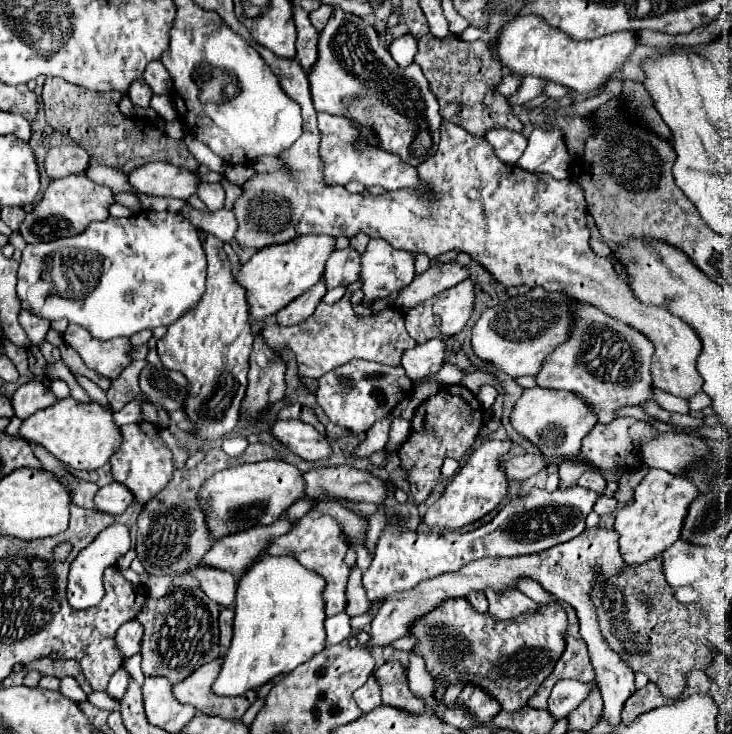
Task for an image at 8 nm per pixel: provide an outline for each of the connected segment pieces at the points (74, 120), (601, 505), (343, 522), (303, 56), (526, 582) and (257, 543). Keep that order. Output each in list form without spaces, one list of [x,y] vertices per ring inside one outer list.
[[[48,78],[44,82],[44,108],[48,124],[62,132],[64,136],[72,138],[78,146],[86,148],[92,156],[92,164],[114,166],[120,168],[124,174],[140,168],[142,164],[162,160],[172,162],[176,166],[196,170],[198,160],[188,152],[184,140],[172,140],[164,132],[160,132],[152,120],[144,118],[126,118],[118,110],[118,102],[122,92],[94,92],[76,84],[70,84],[62,78]]]
[[[600,496],[600,500],[594,504],[594,512],[596,512],[596,514],[600,514],[600,516],[604,516],[604,514],[614,512],[614,510],[616,510],[616,506],[618,506],[618,502],[616,502],[614,498]]]
[[[318,502],[314,508],[324,514],[330,514],[340,524],[340,528],[344,530],[344,534],[348,538],[350,536],[354,536],[358,540],[366,538],[366,518],[360,518],[356,512],[348,510],[346,506],[338,504],[338,502]]]
[[[294,8],[294,22],[298,28],[298,40],[296,40],[296,56],[300,66],[310,72],[312,66],[318,60],[318,30],[310,24],[308,12]]]
[[[527,578],[519,580],[517,589],[538,604],[548,605],[557,602],[554,596],[546,592],[537,582]]]
[[[282,516],[266,528],[250,528],[250,532],[226,536],[206,552],[206,556],[200,560],[200,566],[226,570],[234,576],[240,576],[254,562],[254,556],[262,552],[262,544],[268,544],[274,540],[274,536],[282,536],[288,530],[290,522],[286,522]]]

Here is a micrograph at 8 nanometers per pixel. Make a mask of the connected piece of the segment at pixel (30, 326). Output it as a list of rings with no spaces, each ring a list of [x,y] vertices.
[[[22,310],[20,312],[20,324],[26,330],[26,334],[28,334],[28,338],[32,340],[34,346],[38,346],[44,340],[46,332],[50,330],[50,320],[40,318],[40,316],[32,314],[30,310]]]

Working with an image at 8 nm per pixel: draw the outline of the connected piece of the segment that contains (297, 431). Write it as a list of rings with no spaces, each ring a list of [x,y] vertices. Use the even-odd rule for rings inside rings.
[[[274,420],[270,426],[272,438],[284,446],[294,456],[316,462],[330,454],[326,436],[322,436],[314,426],[300,420]]]

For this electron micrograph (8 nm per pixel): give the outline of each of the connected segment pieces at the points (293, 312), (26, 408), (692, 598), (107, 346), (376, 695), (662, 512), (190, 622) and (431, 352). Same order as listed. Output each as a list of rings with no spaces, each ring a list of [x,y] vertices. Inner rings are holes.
[[[320,280],[318,284],[314,284],[314,288],[306,290],[302,296],[298,296],[286,308],[282,308],[276,314],[276,322],[280,326],[294,326],[294,324],[304,322],[316,310],[316,306],[320,304],[320,300],[322,300],[324,294],[326,294],[326,286]]]
[[[30,380],[30,382],[22,384],[22,386],[18,386],[18,390],[12,394],[10,402],[12,402],[14,414],[16,414],[20,420],[24,420],[24,418],[28,418],[30,414],[34,414],[36,410],[42,410],[42,408],[46,408],[48,404],[56,402],[56,396],[54,396],[48,388],[44,388],[42,384]]]
[[[682,587],[674,591],[676,599],[684,604],[698,602],[699,594],[692,587]]]
[[[78,324],[68,326],[68,346],[80,354],[90,370],[96,370],[110,380],[118,378],[120,372],[132,362],[128,356],[132,344],[128,338],[98,340]]]
[[[370,676],[370,680],[362,688],[358,688],[358,692],[354,692],[354,700],[362,708],[362,712],[372,712],[382,704],[378,682],[374,680],[374,676]]]
[[[650,468],[644,480],[634,490],[634,502],[616,512],[614,530],[620,534],[620,552],[630,566],[644,564],[662,554],[674,540],[680,538],[680,530],[690,504],[698,498],[700,490],[686,478],[674,476],[666,470]]]
[[[184,594],[174,598],[148,598],[142,612],[138,614],[144,626],[142,638],[142,672],[144,676],[164,676],[170,684],[178,684],[188,678],[196,668],[216,660],[220,656],[218,648],[218,610],[220,606],[210,598],[188,598],[196,606],[186,608]]]
[[[428,340],[402,354],[402,368],[410,380],[420,380],[424,376],[436,374],[446,358],[444,340]]]

